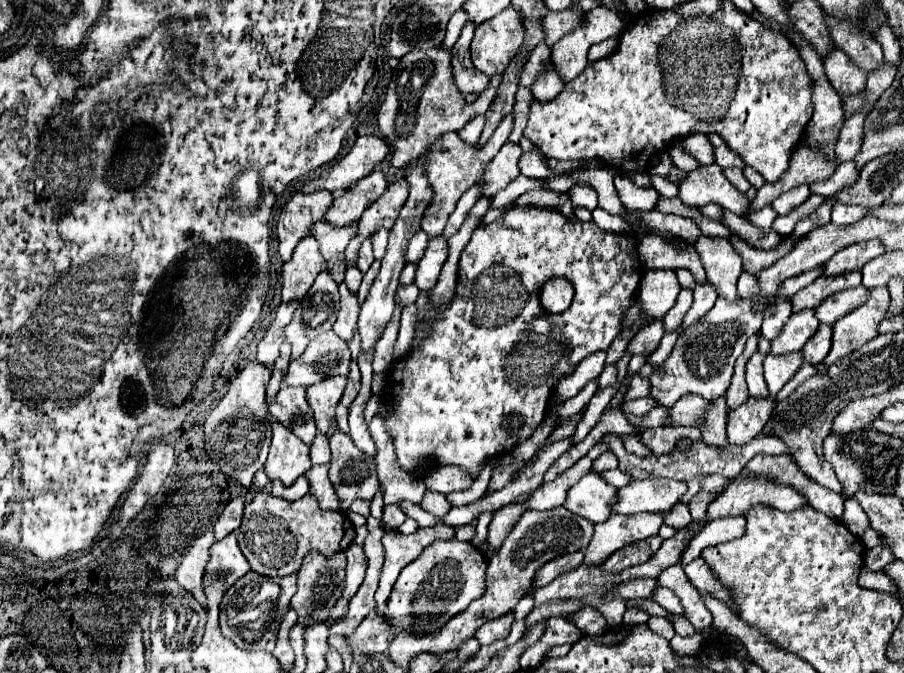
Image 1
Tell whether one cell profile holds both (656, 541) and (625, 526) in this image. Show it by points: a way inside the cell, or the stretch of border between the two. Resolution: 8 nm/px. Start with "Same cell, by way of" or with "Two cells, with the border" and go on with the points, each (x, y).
Two cells, with the border (603, 563), (626, 544), (658, 534)

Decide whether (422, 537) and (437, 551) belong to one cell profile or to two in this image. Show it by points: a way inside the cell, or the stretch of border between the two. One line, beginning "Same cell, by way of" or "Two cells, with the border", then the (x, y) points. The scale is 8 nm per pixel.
Two cells, with the border (385, 611), (386, 602), (390, 597), (400, 572), (410, 562), (416, 560), (432, 542), (439, 539), (451, 540), (454, 537)

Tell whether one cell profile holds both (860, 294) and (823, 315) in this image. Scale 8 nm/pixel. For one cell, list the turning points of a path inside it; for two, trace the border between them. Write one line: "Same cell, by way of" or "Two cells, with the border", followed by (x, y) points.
Same cell, by way of (841, 305)

